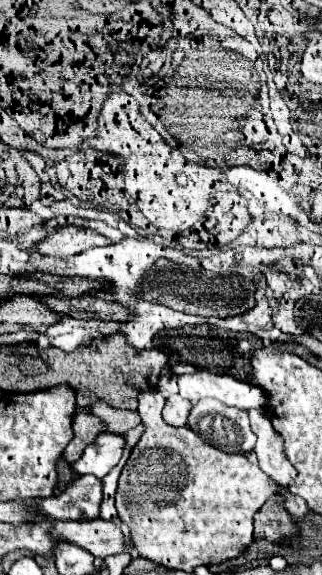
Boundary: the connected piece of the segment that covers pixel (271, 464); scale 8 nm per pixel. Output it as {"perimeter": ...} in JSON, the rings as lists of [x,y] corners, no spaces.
{"perimeter":[[[251,409],[249,421],[253,433],[257,435],[255,453],[259,459],[259,467],[279,485],[287,485],[295,477],[295,467],[285,457],[283,437],[275,433],[271,419],[265,415],[263,409]]]}

